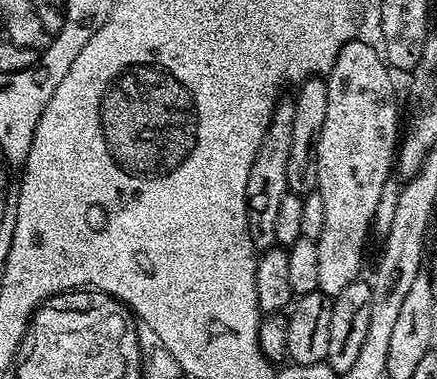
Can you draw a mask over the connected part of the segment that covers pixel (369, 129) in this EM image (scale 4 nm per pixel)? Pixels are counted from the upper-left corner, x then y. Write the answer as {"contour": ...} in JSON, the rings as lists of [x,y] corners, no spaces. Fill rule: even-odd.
{"contour":[[[363,38],[350,40],[345,46],[341,46],[341,54],[337,54],[337,62],[329,65],[331,73],[325,76],[327,89],[329,90],[329,106],[325,110],[325,126],[321,129],[321,142],[317,142],[317,178],[319,179],[318,191],[321,199],[325,201],[325,226],[321,230],[321,238],[317,242],[317,263],[319,291],[329,297],[335,297],[349,286],[349,282],[360,279],[359,267],[363,264],[363,247],[367,244],[367,235],[372,235],[371,223],[377,214],[377,201],[381,198],[381,190],[385,190],[385,182],[392,179],[393,165],[397,157],[397,145],[401,139],[401,122],[399,124],[399,104],[395,101],[395,84],[391,81],[392,69],[386,60],[383,59],[382,51],[371,44],[366,44]]]}

